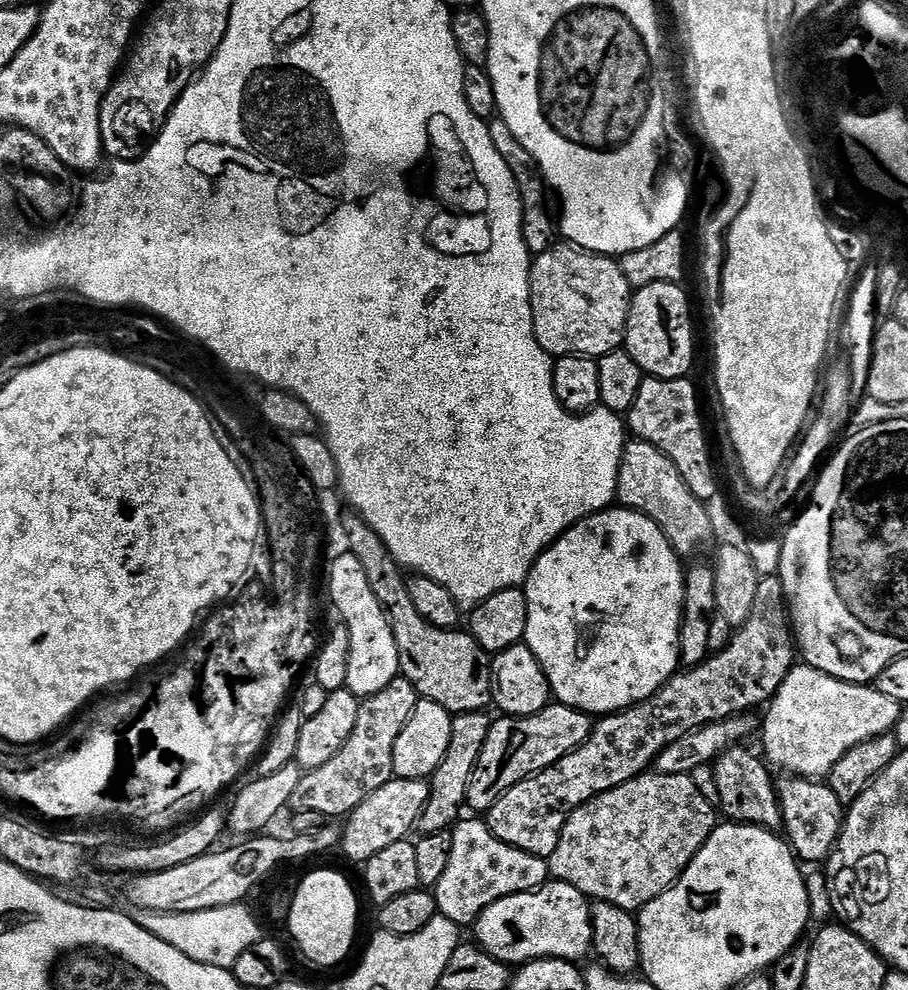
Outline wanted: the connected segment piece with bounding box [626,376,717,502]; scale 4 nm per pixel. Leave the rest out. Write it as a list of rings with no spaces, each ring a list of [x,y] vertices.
[[[648,376],[642,382],[642,390],[638,390],[638,398],[634,398],[634,406],[626,413],[626,428],[635,439],[662,450],[662,454],[678,466],[678,474],[682,474],[686,486],[690,486],[699,500],[712,502],[716,496],[717,465],[714,463],[713,449],[712,452],[708,449],[708,440],[704,437],[700,400],[690,381],[688,378],[660,380],[657,376]]]

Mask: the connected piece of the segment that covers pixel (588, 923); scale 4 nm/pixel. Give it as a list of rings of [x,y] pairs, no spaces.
[[[552,880],[549,883],[543,884],[540,888],[534,892],[523,892],[522,894],[514,894],[510,898],[502,898],[498,902],[494,902],[494,906],[490,906],[481,916],[477,916],[474,925],[475,943],[479,944],[481,948],[484,948],[494,958],[498,958],[502,963],[509,966],[519,966],[527,964],[529,960],[567,960],[569,962],[580,962],[587,952],[593,951],[592,946],[592,909],[590,907],[590,901],[588,897],[583,896],[578,890],[574,890],[574,886],[570,886],[566,882],[561,880]]]

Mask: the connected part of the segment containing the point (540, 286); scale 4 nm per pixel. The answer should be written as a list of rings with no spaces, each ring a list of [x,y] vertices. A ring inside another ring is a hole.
[[[567,242],[557,243],[532,262],[532,317],[536,340],[553,358],[575,355],[599,358],[617,351],[624,344],[624,329],[628,327],[628,308],[633,295],[632,285],[613,257],[585,252]]]

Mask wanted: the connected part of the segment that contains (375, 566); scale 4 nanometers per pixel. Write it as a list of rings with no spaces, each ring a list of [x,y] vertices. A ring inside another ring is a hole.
[[[348,514],[344,520],[344,536],[348,539],[347,551],[354,553],[358,562],[362,562],[362,570],[366,570],[366,579],[370,581],[370,590],[374,590],[378,602],[388,614],[394,642],[398,646],[400,655],[400,675],[405,676],[412,683],[414,690],[422,700],[438,702],[438,706],[442,706],[447,712],[455,714],[485,711],[492,704],[492,656],[490,653],[482,650],[482,646],[478,646],[476,639],[467,631],[439,628],[426,622],[426,618],[422,618],[422,614],[418,614],[418,610],[410,598],[408,580],[400,563],[392,557],[386,542],[382,542],[382,538],[378,538],[376,531],[365,520],[361,520],[355,514]]]

